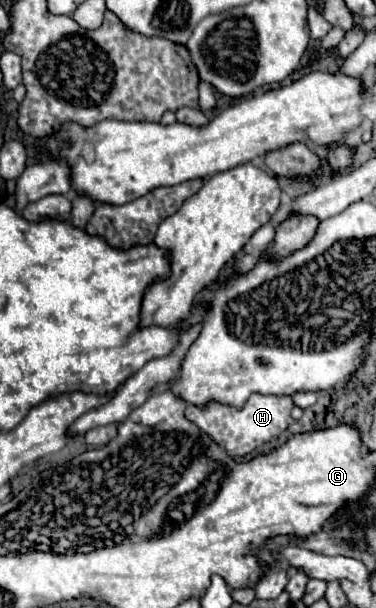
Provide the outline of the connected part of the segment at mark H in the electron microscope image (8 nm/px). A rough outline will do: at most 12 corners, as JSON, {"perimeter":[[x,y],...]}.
{"perimeter":[[292,396],[242,408],[188,404],[186,418],[242,458],[292,422]]}

